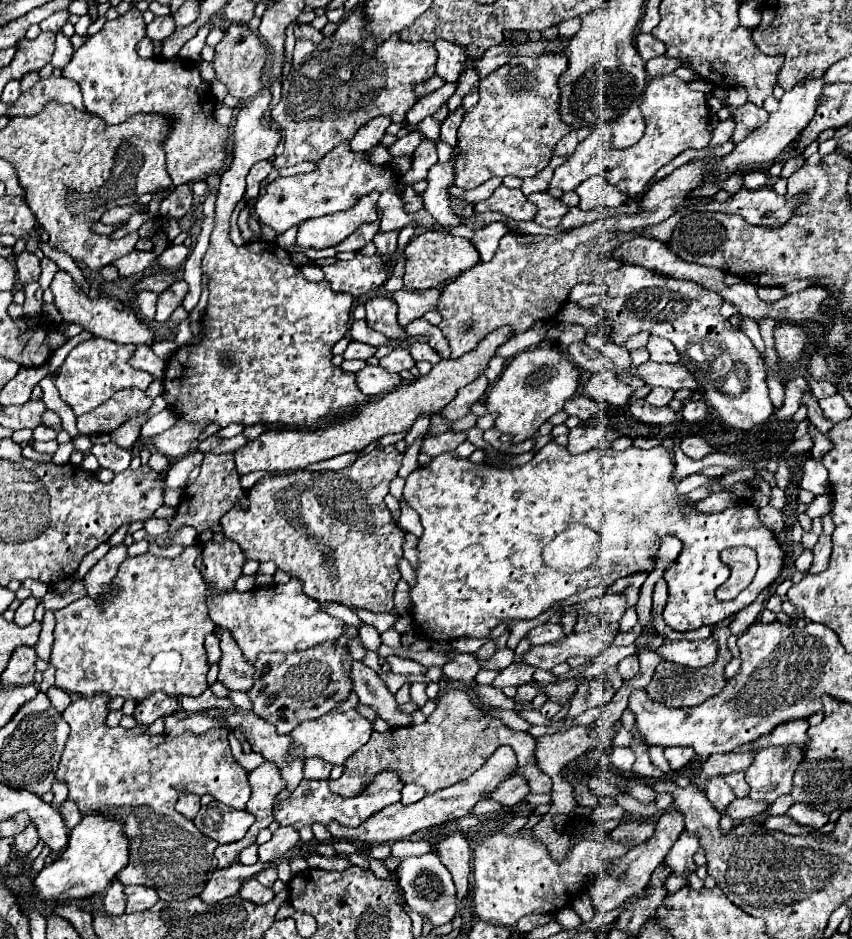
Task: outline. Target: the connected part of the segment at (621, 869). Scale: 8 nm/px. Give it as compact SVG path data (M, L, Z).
M670 810L670 812L664 812L658 822L656 822L656 830L654 830L654 836L648 838L646 842L642 842L640 846L634 846L626 852L626 856L622 856L620 860L614 860L602 874L608 874L608 876L598 876L596 882L592 884L592 902L594 902L594 908L596 912L610 912L610 910L616 910L620 908L628 898L632 896L638 896L642 894L642 890L648 886L650 882L650 876L654 872L656 866L662 864L662 860L666 858L666 854L670 852L672 844L678 840L680 832L684 830L684 816L676 810Z

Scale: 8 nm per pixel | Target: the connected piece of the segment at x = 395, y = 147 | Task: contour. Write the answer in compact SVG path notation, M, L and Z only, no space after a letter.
M412 132L398 138L392 146L388 146L388 152L390 156L406 156L412 154L418 148L418 144L420 144L420 132Z

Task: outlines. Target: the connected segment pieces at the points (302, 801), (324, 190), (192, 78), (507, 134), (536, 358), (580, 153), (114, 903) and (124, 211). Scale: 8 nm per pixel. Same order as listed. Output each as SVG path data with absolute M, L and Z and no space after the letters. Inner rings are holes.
M380 772L376 780L356 798L342 798L338 794L330 794L326 780L302 780L298 788L290 794L290 798L280 800L274 804L274 818L280 826L292 826L296 830L304 826L312 826L314 822L320 822L328 826L330 822L338 822L342 826L360 826L368 816L378 812L380 808L386 808L388 804L394 804L400 800L400 790L404 784L400 784L400 778L394 772Z
M344 142L334 152L328 152L318 162L318 170L314 170L310 174L278 178L276 182L268 184L266 194L258 198L254 210L266 226L272 226L276 230L276 234L282 234L290 226L300 224L308 218L348 210L348 208L352 208L352 204L356 204L356 200L360 196L364 196L372 190L396 192L396 180L394 178L396 178L396 174L392 174L392 168L368 164L368 160L362 152L354 154L350 150L348 142ZM372 184L376 184L376 188L372 188Z
M138 8L128 10L116 20L108 20L104 34L100 30L74 52L72 60L62 68L62 76L80 84L86 110L108 124L122 124L138 112L166 116L170 122L170 132L162 142L166 152L166 170L174 186L194 184L196 180L224 168L228 128L216 122L216 100L196 64L186 64L180 58L144 60L136 54L134 46L146 36L144 26Z
M540 54L540 56L514 56L506 66L494 70L486 78L480 80L478 92L480 100L478 104L464 116L464 122L458 130L460 148L462 154L456 160L456 186L464 190L474 190L476 186L484 184L486 180L494 176L518 176L528 178L536 176L540 170L544 170L552 158L552 148L560 138L564 138L572 126L564 124L560 120L560 90L558 90L558 78L568 68L568 58L562 54Z
M544 346L530 348L512 358L496 384L490 388L486 406L490 412L498 412L496 428L504 434L514 434L514 442L518 444L530 438L540 424L564 408L564 404L576 394L578 382L578 368L562 352Z
M666 74L666 76L658 76L658 78L652 78L644 90L644 100L640 104L640 110L642 110L642 116L644 116L644 122L646 122L646 130L644 130L644 136L630 148L624 148L624 150L618 150L612 146L610 140L604 138L604 132L592 132L584 142L578 144L576 152L568 158L568 162L560 168L556 168L554 172L554 178L550 182L550 188L560 188L562 192L570 192L574 190L578 184L582 184L586 178L590 176L596 176L596 174L608 174L610 172L610 184L614 184L620 192L628 194L628 196L638 196L646 190L646 184L648 180L668 162L672 162L672 158L676 158L678 154L682 154L684 150L688 148L706 148L712 140L712 132L708 128L710 124L710 110L708 110L708 104L706 104L706 96L702 92L696 92L696 90L690 90L686 82L682 82L678 76L674 74Z
M114 880L108 886L108 890L106 890L104 912L108 916L120 916L120 914L124 914L124 886L118 880Z
M138 204L122 206L122 208L112 208L112 210L108 210L108 212L102 216L100 222L104 222L104 224L124 224L134 210L138 212Z

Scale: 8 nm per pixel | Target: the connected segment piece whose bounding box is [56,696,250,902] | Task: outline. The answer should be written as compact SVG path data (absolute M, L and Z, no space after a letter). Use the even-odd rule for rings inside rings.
M92 696L92 698L78 698L72 702L64 712L62 718L70 724L70 736L66 740L66 748L62 752L62 760L58 764L56 778L68 782L68 798L80 806L82 814L88 812L102 812L110 818L126 820L124 832L130 838L130 862L126 870L118 874L118 880L124 886L146 886L154 888L162 900L188 900L192 896L200 896L208 876L212 876L212 856L216 842L208 842L204 834L196 830L196 826L182 818L176 810L176 798L182 790L194 790L194 794L210 794L218 802L234 808L244 810L246 802L250 800L250 784L248 772L232 758L230 744L228 744L228 730L216 728L208 730L206 734L194 736L192 732L184 732L182 736L150 736L146 734L144 726L134 726L132 730L124 730L120 726L108 728L108 700L106 696Z

